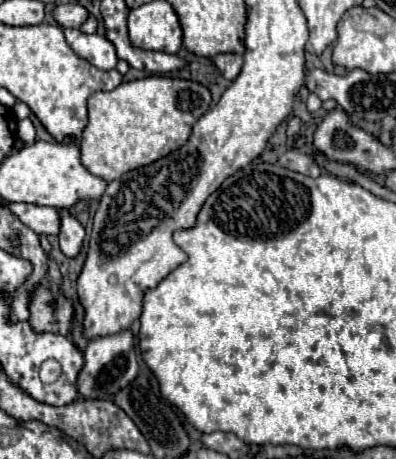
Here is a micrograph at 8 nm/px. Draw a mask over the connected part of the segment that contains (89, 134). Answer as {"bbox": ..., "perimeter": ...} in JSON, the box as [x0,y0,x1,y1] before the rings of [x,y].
{"bbox":[81,75,211,181],"perimeter":[[[151,75],[89,97],[89,123],[81,139],[81,163],[97,177],[115,181],[123,173],[163,159],[191,137],[195,121],[209,111],[211,91],[197,81]]]}

